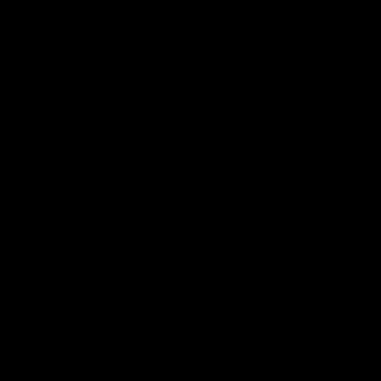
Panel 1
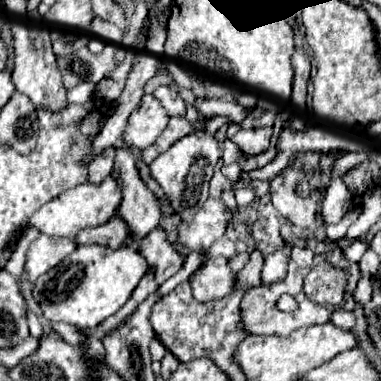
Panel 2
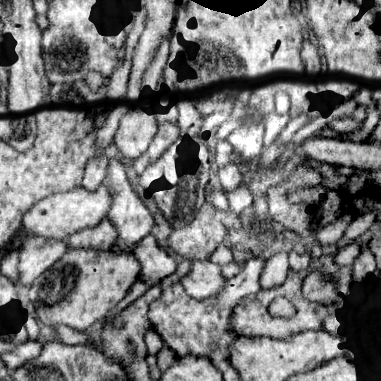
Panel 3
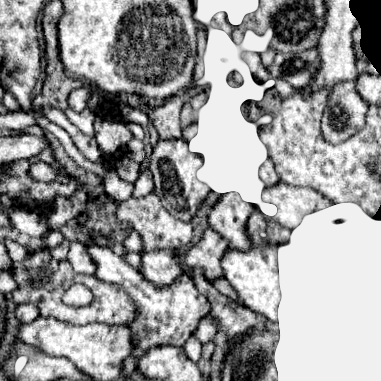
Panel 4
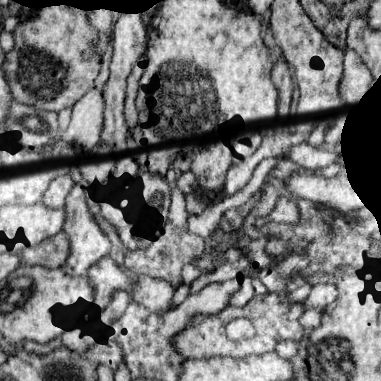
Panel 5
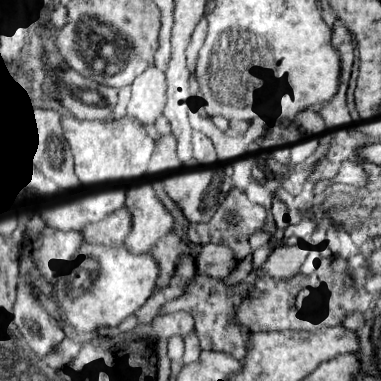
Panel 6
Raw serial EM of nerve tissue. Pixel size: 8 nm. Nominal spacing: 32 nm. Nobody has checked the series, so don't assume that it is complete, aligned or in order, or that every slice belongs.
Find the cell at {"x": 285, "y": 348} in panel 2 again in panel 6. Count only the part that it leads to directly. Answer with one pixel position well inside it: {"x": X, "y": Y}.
{"x": 275, "y": 360}

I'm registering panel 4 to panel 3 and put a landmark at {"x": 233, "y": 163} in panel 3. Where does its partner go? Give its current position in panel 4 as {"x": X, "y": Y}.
{"x": 125, "y": 157}

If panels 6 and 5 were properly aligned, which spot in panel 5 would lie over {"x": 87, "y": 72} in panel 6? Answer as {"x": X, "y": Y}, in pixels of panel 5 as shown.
{"x": 28, "y": 97}

